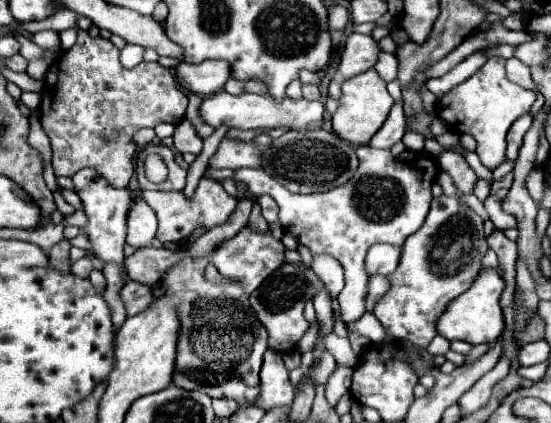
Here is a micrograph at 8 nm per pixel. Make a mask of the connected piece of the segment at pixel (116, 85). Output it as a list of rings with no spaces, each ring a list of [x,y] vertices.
[[[79,30],[73,48],[65,50],[47,70],[41,90],[39,118],[53,146],[55,176],[73,176],[81,168],[95,168],[115,188],[125,188],[133,176],[137,146],[133,134],[139,128],[163,120],[181,122],[187,94],[179,88],[171,68],[159,62],[141,62],[127,70],[119,62],[119,50],[111,40]]]

